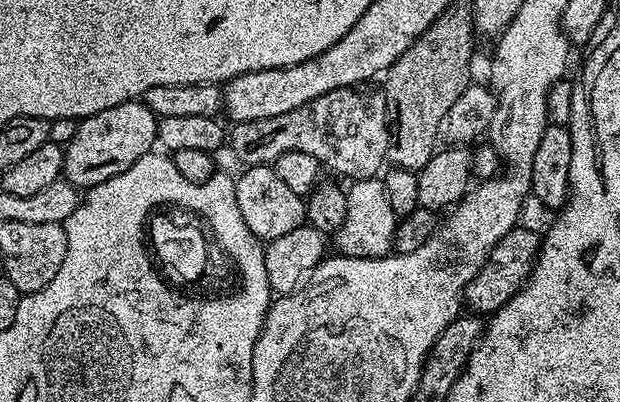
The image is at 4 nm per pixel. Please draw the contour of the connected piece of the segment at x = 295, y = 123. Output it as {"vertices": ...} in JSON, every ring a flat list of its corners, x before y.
{"vertices":[[364,84,337,88,282,116,236,122,229,130,229,150,231,146,244,167,271,166,279,156,285,156,285,152,309,152,309,156,317,156,326,169,328,166,344,174,347,180,376,177,387,162,387,149,393,145,393,131,387,120,383,91,373,87]]}

